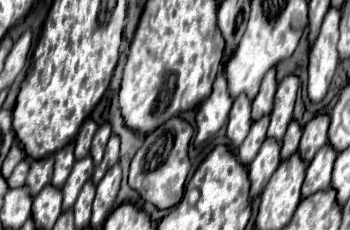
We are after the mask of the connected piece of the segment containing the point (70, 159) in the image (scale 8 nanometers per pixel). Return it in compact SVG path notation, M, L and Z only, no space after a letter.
M72 142L66 144L60 152L54 154L54 176L52 176L52 184L56 188L60 188L66 182L66 178L68 178L68 174L72 170L74 160L76 158L74 158L74 144Z

